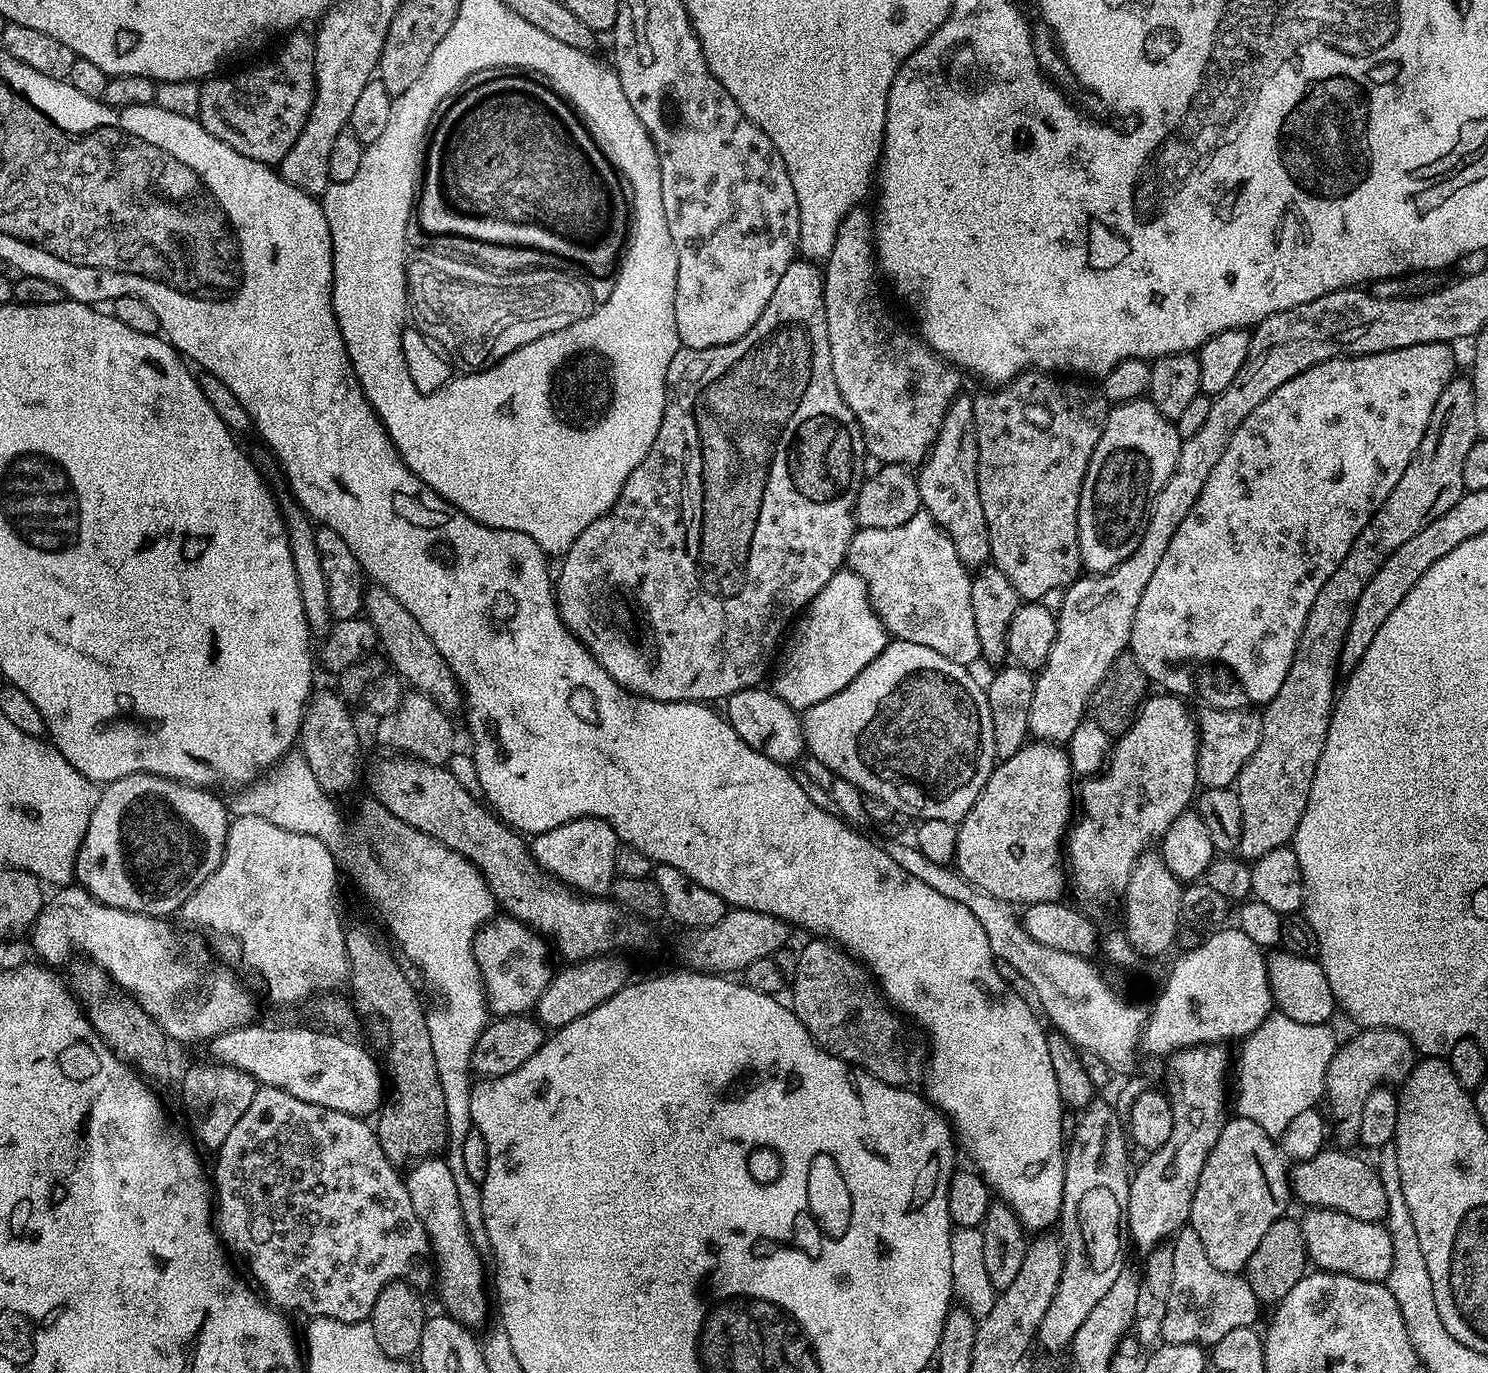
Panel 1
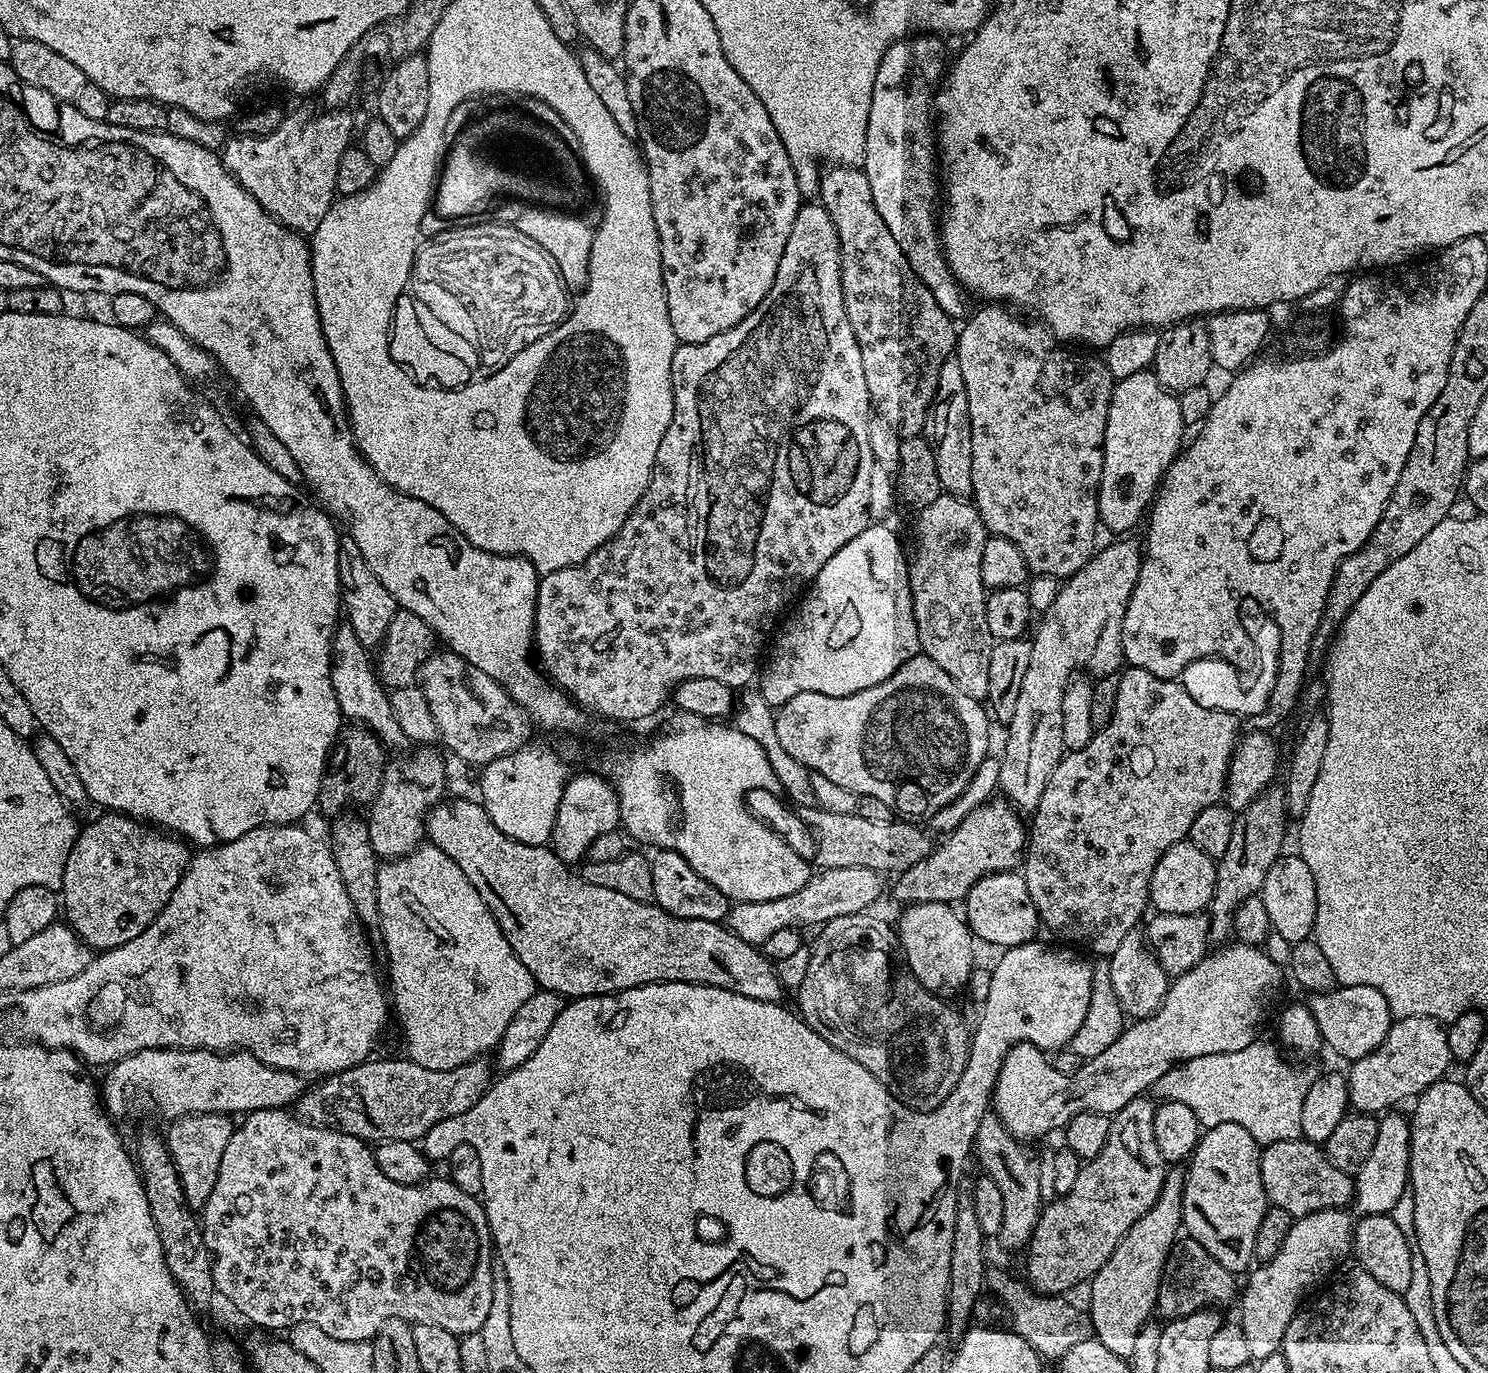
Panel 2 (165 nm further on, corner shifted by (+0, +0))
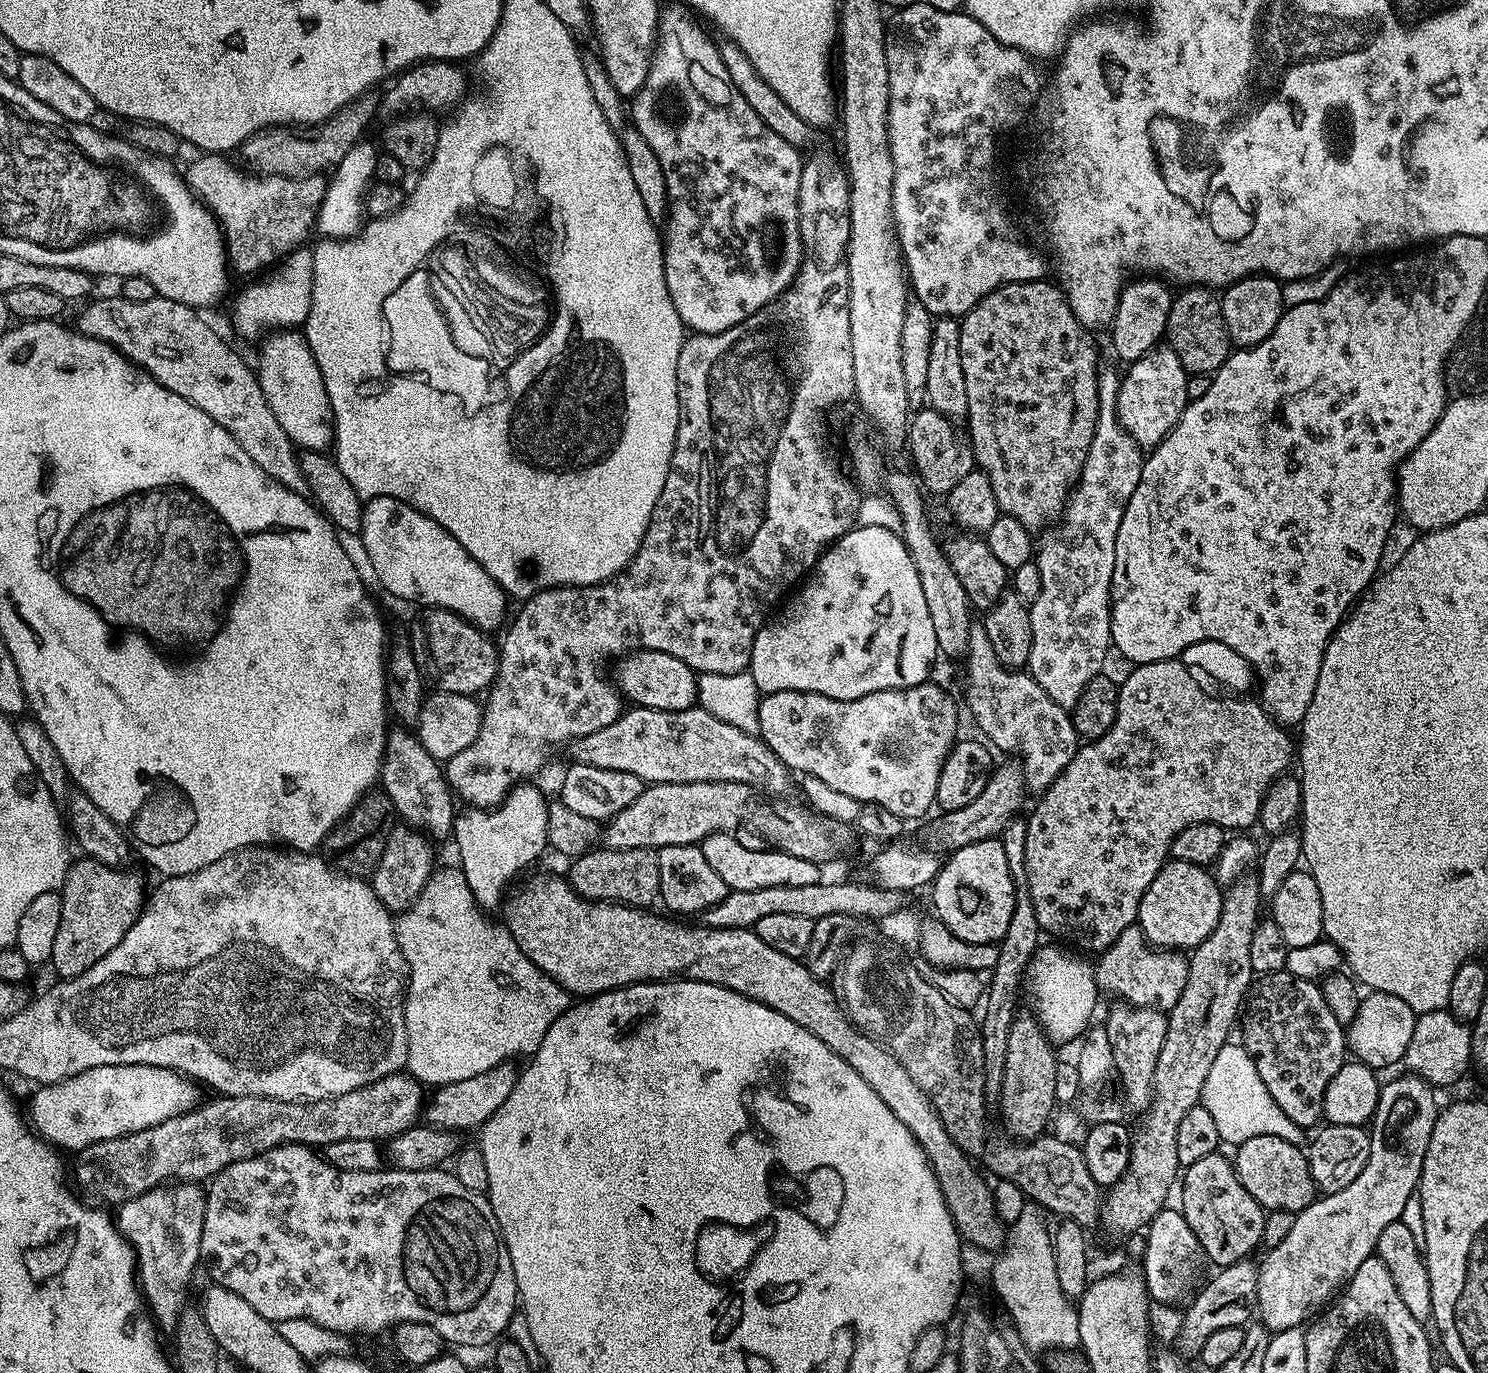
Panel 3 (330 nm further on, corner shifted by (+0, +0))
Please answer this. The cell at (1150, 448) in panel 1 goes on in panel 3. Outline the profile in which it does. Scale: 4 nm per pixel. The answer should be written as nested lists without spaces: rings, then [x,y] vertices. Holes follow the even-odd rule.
[[[1164,342],[1156,344],[1146,354],[1131,361],[1127,368],[1128,373],[1125,374],[1124,380],[1122,376],[1116,391],[1116,416],[1119,417],[1120,424],[1136,439],[1141,449],[1151,450],[1172,431],[1172,427],[1176,425],[1180,413],[1184,410],[1188,400],[1186,386],[1189,373],[1185,372],[1182,362],[1178,362],[1178,354],[1174,354],[1174,350]]]

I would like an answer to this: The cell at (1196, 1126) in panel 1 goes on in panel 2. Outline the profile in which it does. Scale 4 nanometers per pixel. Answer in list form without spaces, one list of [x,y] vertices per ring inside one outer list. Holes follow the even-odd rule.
[[[1172,1170],[1164,1177],[1164,1185],[1158,1194],[1158,1202],[1130,1226],[1128,1233],[1118,1242],[1114,1254],[1098,1270],[1090,1281],[1092,1287],[1092,1330],[1095,1339],[1114,1354],[1131,1357],[1138,1330],[1149,1323],[1151,1312],[1156,1308],[1160,1289],[1160,1279],[1164,1273],[1164,1263],[1173,1244],[1182,1232],[1184,1219],[1184,1178],[1185,1173]]]

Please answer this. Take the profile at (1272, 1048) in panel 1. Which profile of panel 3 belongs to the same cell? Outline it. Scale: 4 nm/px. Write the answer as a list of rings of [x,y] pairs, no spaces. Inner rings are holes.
[[[1226,1043],[1222,1050],[1218,1050],[1218,1058],[1214,1058],[1214,1063],[1210,1065],[1210,1074],[1206,1074],[1200,1095],[1203,1108],[1210,1110],[1218,1126],[1221,1141],[1225,1145],[1238,1146],[1250,1138],[1273,1136],[1297,1146],[1303,1145],[1306,1140],[1305,1129],[1294,1127],[1290,1118],[1282,1114],[1280,1107],[1270,1098],[1251,1056],[1244,1047],[1235,1043]]]

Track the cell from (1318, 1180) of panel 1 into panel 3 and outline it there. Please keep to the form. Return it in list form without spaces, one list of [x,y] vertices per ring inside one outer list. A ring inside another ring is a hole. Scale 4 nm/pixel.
[[[1259,1136],[1242,1142],[1235,1149],[1236,1181],[1260,1203],[1265,1210],[1281,1208],[1300,1212],[1314,1199],[1314,1185],[1310,1179],[1307,1155],[1297,1145],[1273,1136]]]

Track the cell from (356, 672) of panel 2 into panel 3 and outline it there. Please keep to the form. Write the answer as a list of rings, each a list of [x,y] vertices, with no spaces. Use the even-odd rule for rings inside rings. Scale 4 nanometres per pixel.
[[[392,730],[388,733],[382,765],[383,791],[391,802],[395,815],[397,817],[400,815],[405,825],[421,833],[429,832],[432,836],[451,833],[454,828],[454,811],[452,812],[454,798],[442,775],[441,765],[420,745],[415,735],[410,736],[406,730],[400,731],[404,732]]]

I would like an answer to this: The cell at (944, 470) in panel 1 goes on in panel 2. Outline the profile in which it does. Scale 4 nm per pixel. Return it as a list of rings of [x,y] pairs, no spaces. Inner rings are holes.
[[[954,358],[948,359],[938,374],[938,390],[932,399],[930,413],[930,443],[934,454],[934,466],[938,466],[938,482],[949,496],[972,496],[972,427],[970,426],[970,402],[966,402],[966,382],[962,378],[962,366]]]

